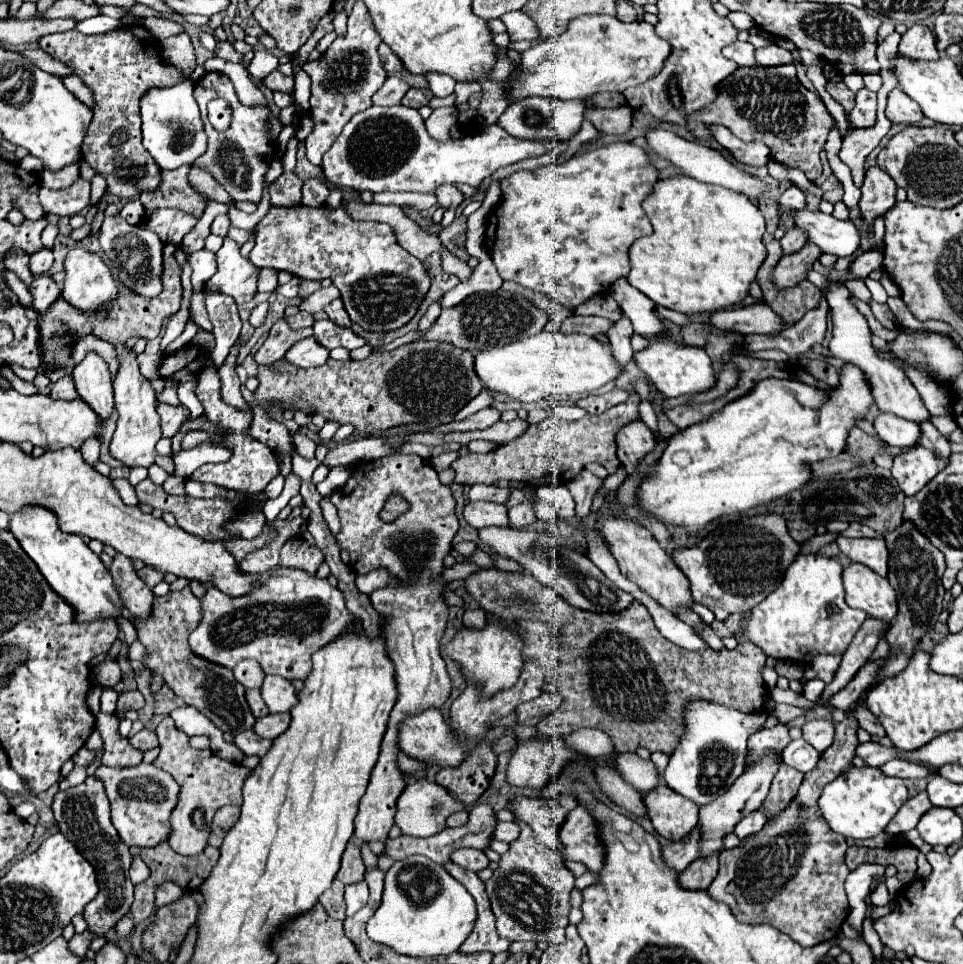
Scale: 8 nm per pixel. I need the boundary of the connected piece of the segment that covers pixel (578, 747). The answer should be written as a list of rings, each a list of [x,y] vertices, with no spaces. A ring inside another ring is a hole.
[[[581,728],[577,732],[571,732],[565,736],[565,742],[575,750],[585,756],[605,756],[613,752],[611,738],[595,728]]]

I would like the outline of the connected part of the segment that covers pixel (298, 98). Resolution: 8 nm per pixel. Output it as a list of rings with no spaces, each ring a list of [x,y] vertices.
[[[294,57],[293,59],[296,59],[292,61],[293,76],[295,79],[294,102],[298,107],[307,111],[310,108],[311,80],[301,68],[302,66],[299,65],[297,58]]]

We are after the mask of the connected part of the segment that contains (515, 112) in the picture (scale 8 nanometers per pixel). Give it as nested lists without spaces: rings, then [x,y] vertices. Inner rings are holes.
[[[527,96],[513,100],[507,110],[499,116],[497,126],[507,130],[511,136],[517,138],[531,138],[531,140],[567,140],[575,136],[583,122],[583,100],[555,100],[555,98],[541,98],[541,96]]]

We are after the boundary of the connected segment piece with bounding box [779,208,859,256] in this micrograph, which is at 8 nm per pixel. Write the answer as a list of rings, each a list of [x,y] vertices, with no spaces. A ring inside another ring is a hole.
[[[783,210],[779,214],[781,218],[791,218],[795,228],[803,230],[807,236],[807,242],[815,244],[825,254],[835,256],[849,256],[859,246],[859,230],[853,222],[837,220],[835,216],[823,214],[823,212],[811,212],[811,210]]]

